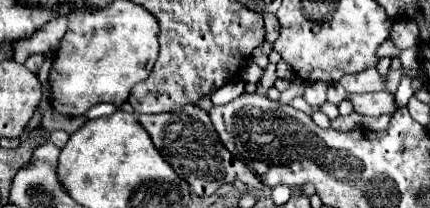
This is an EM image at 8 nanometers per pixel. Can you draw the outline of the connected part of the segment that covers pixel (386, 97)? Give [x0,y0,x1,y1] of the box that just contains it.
[349,92,399,116]

